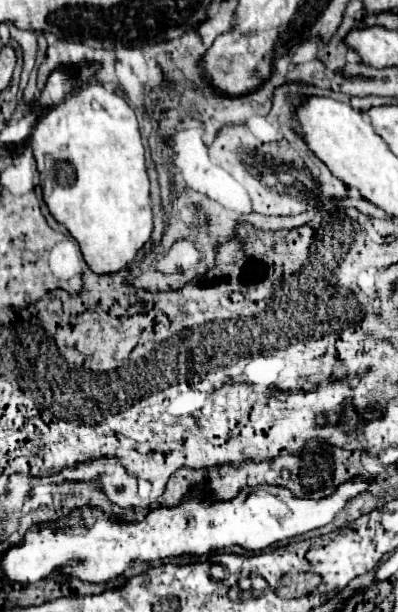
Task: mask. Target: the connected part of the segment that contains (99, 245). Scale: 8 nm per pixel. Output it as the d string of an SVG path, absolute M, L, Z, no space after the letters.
M62 68L50 74L48 84L36 104L50 108L30 134L32 152L42 178L44 202L56 222L64 224L76 238L88 268L94 274L116 274L136 258L154 230L150 180L146 174L144 146L140 140L136 114L124 98L98 84L90 72L68 80L62 92Z

